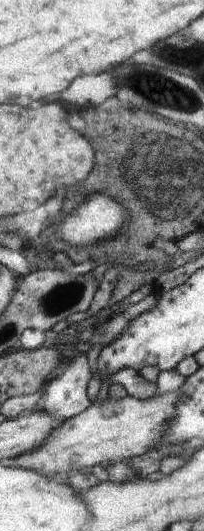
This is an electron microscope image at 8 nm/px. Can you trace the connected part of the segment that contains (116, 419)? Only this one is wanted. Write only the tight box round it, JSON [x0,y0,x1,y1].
[16,388,183,476]

